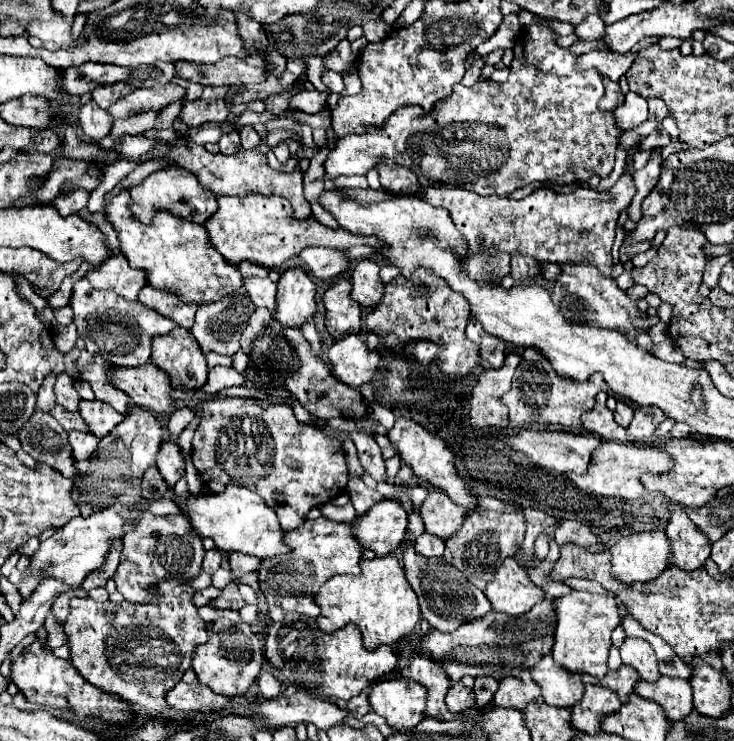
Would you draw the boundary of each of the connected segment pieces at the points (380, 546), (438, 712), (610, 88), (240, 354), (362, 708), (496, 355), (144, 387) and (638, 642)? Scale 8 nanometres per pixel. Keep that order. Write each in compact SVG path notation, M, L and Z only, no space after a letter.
M381 500L365 516L353 520L353 532L365 548L387 556L403 544L407 522L407 512L397 500Z
M401 640L393 646L393 650L401 656L401 658L413 658L411 666L401 666L399 672L405 678L417 680L421 682L427 690L427 708L425 714L431 718L441 718L441 720L455 720L461 718L461 714L455 714L447 710L445 706L445 694L451 688L451 680L447 676L447 672L443 668L439 668L439 664L433 662L429 652L421 652L419 648L411 646L409 640Z
M603 78L603 82L605 82L605 94L603 94L603 98L599 100L599 108L605 110L605 112L607 112L607 110L615 110L617 106L623 104L625 96L621 94L617 82L613 82L613 80L609 80L609 78Z
M237 350L237 352L231 356L231 360L233 360L233 368L235 368L237 372L247 374L247 368L249 368L251 360L249 360L249 356L247 356L243 350Z
M361 692L359 696L355 696L355 698L351 698L351 700L333 700L339 708L347 708L347 712L351 712L351 716L353 718L357 718L357 720L361 720L369 710L371 710L371 706L369 706L369 700L367 700L367 692Z
M469 320L467 326L467 338L473 340L475 344L479 344L479 354L481 358L491 366L491 368L499 368L505 360L505 342L483 332L483 328L479 328L479 322Z
M143 364L133 368L111 366L109 384L123 390L133 404L141 408L149 408L157 414L175 412L173 400L169 398L171 382L165 372L161 372L155 364Z
M627 638L621 646L621 658L625 666L631 666L639 672L641 680L659 680L659 670L657 670L657 658L649 642L641 638Z

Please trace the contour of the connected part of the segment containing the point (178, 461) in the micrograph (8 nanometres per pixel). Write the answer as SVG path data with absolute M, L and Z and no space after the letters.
M163 442L161 444L161 450L157 454L157 462L155 464L157 464L163 480L169 486L175 486L175 482L185 472L185 462L183 462L181 450L179 450L179 446L175 442Z

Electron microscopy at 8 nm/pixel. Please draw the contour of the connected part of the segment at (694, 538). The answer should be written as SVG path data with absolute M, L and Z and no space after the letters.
M669 502L671 520L665 528L665 534L671 540L671 564L681 570L697 570L705 564L711 554L707 536L689 520L685 506Z

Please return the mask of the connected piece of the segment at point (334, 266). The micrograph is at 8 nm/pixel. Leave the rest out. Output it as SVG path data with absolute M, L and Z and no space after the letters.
M323 246L305 248L299 254L299 258L303 262L303 268L307 268L315 278L323 278L323 280L339 276L349 264L341 250L323 248Z

